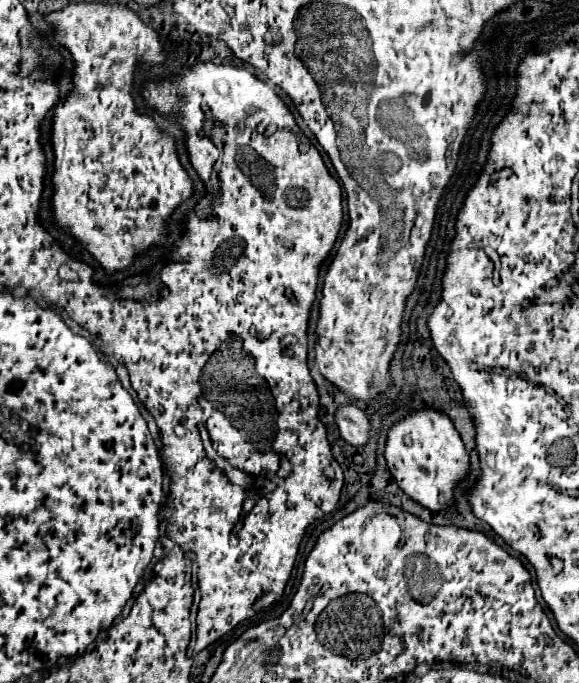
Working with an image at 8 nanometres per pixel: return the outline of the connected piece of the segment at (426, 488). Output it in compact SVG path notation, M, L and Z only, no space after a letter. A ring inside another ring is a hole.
M434 409L416 411L388 431L386 463L398 487L416 503L430 511L454 507L454 495L468 473L470 457L452 421Z

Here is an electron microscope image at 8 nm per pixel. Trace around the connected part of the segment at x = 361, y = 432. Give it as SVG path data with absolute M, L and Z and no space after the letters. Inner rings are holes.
M354 403L340 405L336 411L336 423L340 429L340 435L346 443L354 447L364 447L370 439L370 421L362 409L358 409Z

